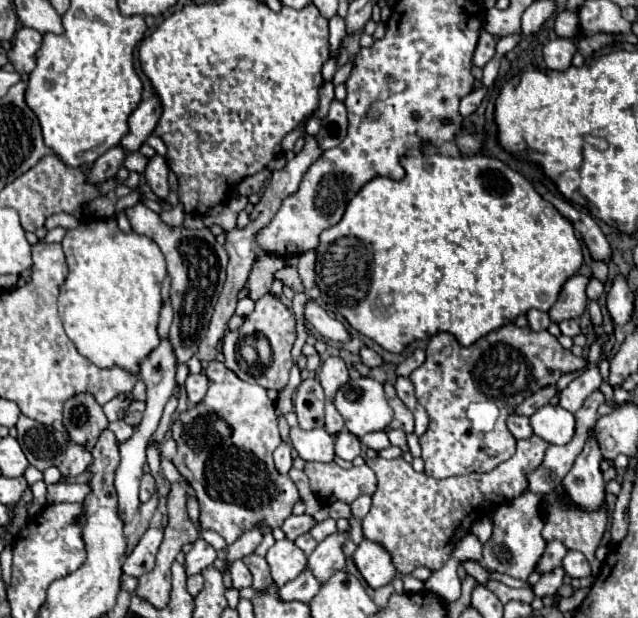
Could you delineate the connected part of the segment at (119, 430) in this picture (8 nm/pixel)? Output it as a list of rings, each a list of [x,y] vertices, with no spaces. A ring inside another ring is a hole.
[[[114,421],[114,423],[110,423],[110,429],[114,431],[114,435],[116,435],[116,439],[118,439],[120,443],[124,443],[126,439],[130,439],[130,435],[134,433],[134,427],[126,425],[124,421]]]

